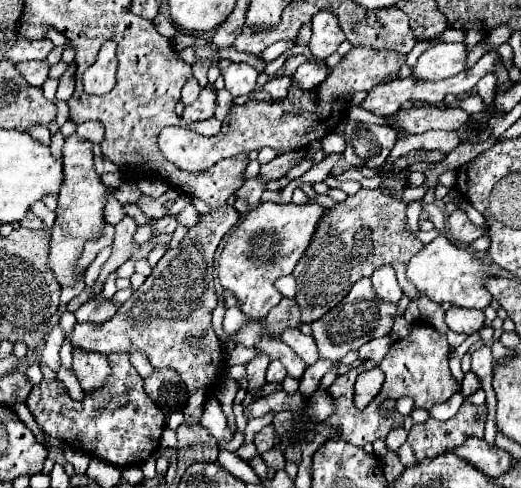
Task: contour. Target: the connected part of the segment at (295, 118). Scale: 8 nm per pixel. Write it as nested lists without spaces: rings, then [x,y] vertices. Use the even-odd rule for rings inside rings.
[[[355,47],[331,69],[331,75],[315,89],[301,91],[295,81],[291,81],[289,95],[285,99],[233,105],[229,111],[231,119],[223,121],[223,127],[215,137],[205,137],[185,127],[165,127],[159,135],[159,149],[171,163],[185,171],[203,171],[225,157],[259,151],[263,147],[271,147],[279,155],[305,149],[309,143],[321,141],[325,135],[337,129],[337,123],[349,111],[349,99],[355,91],[369,91],[375,85],[393,81],[403,63],[403,55],[391,51],[377,51],[371,47]]]

